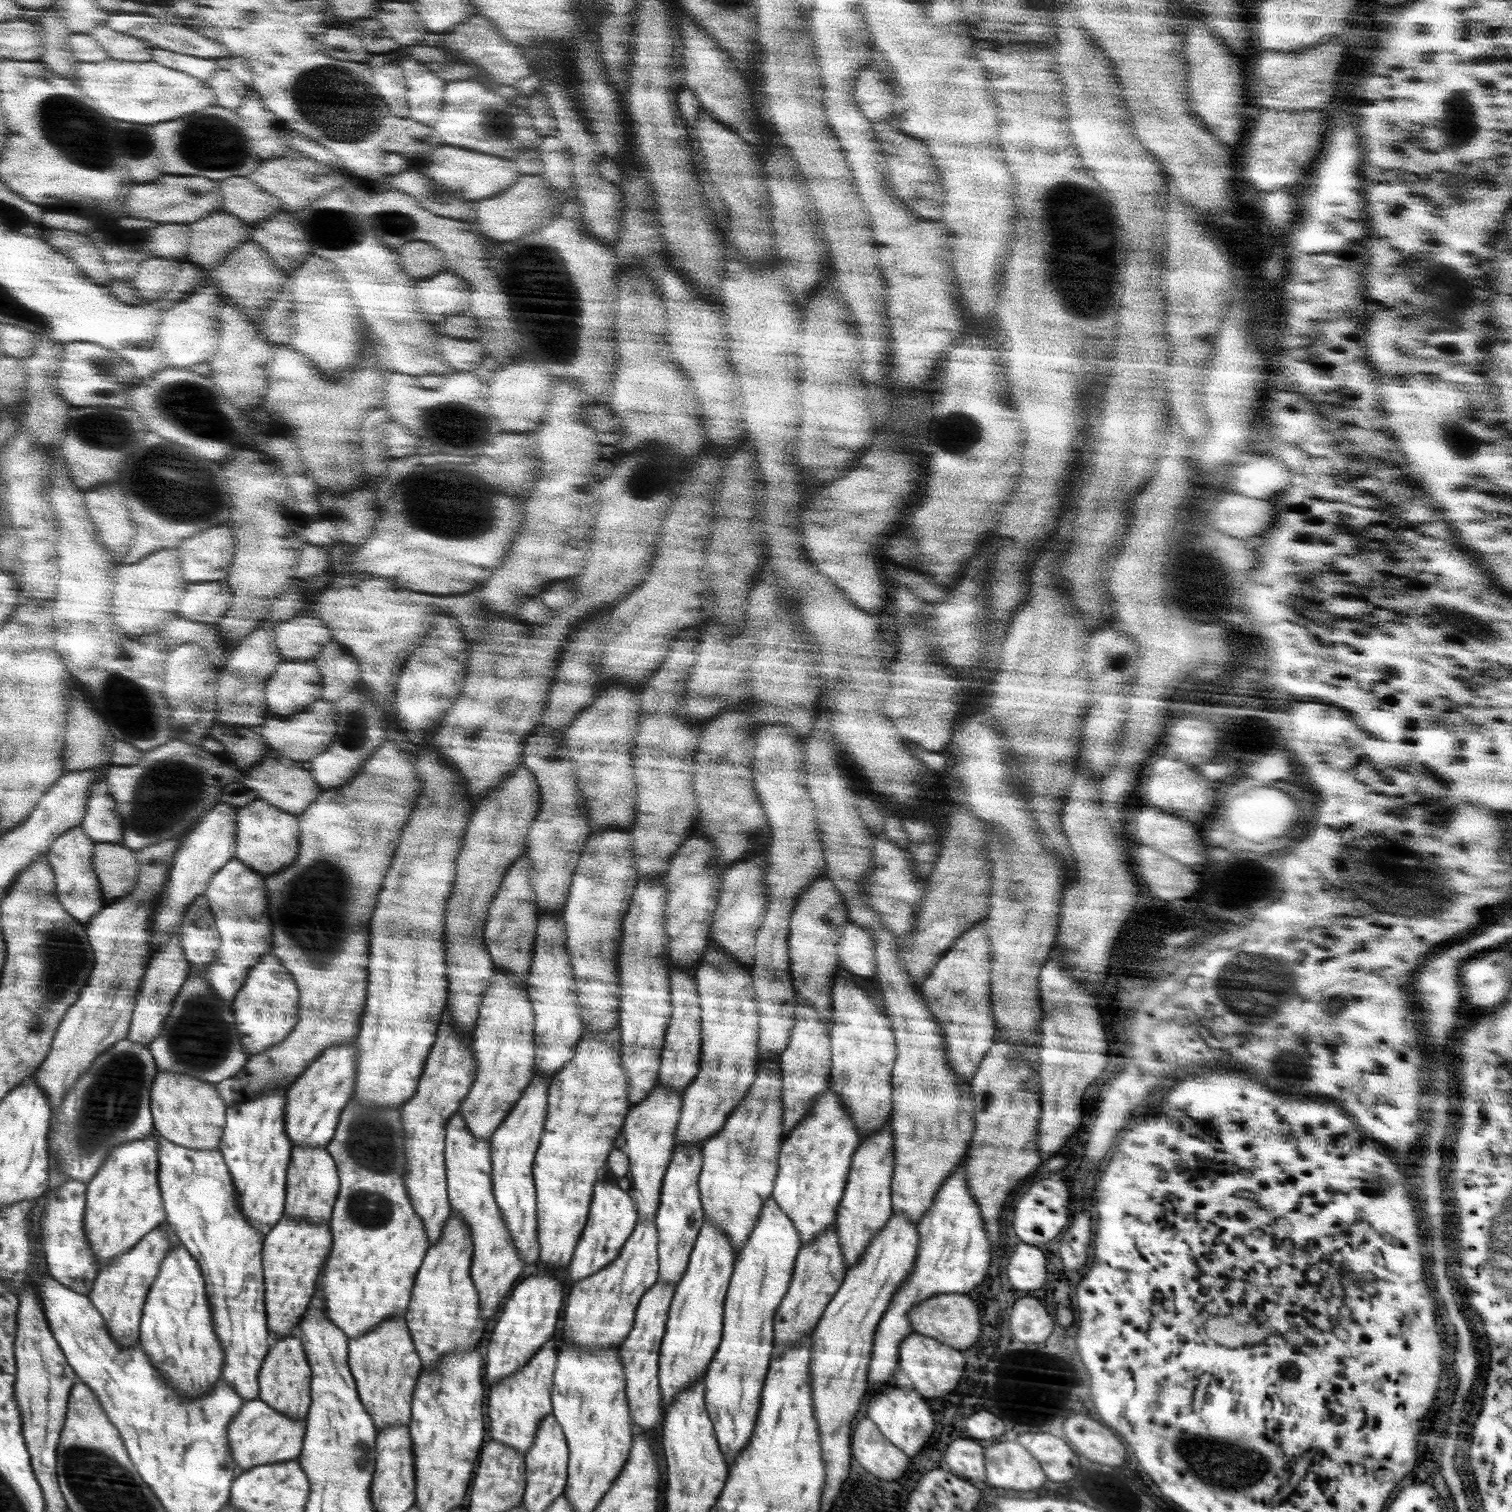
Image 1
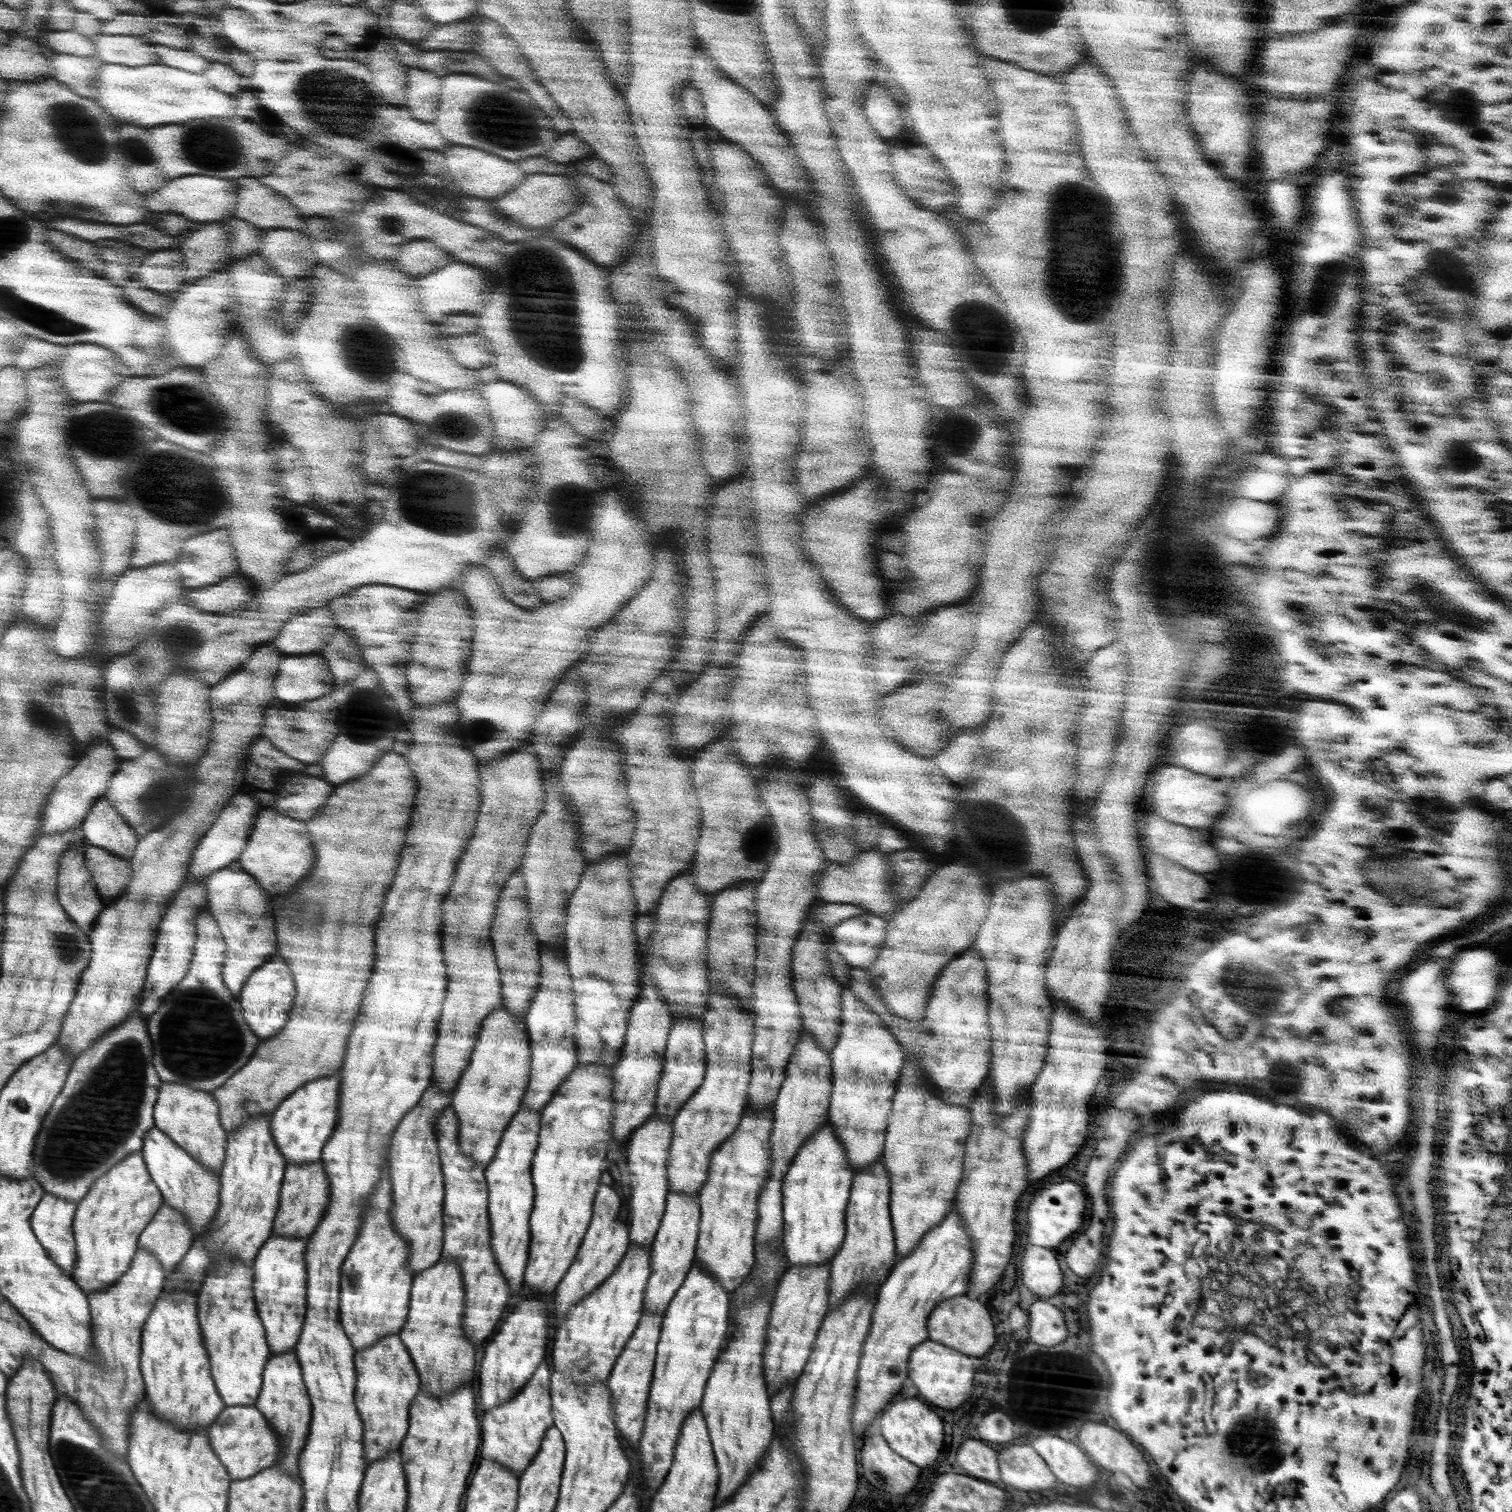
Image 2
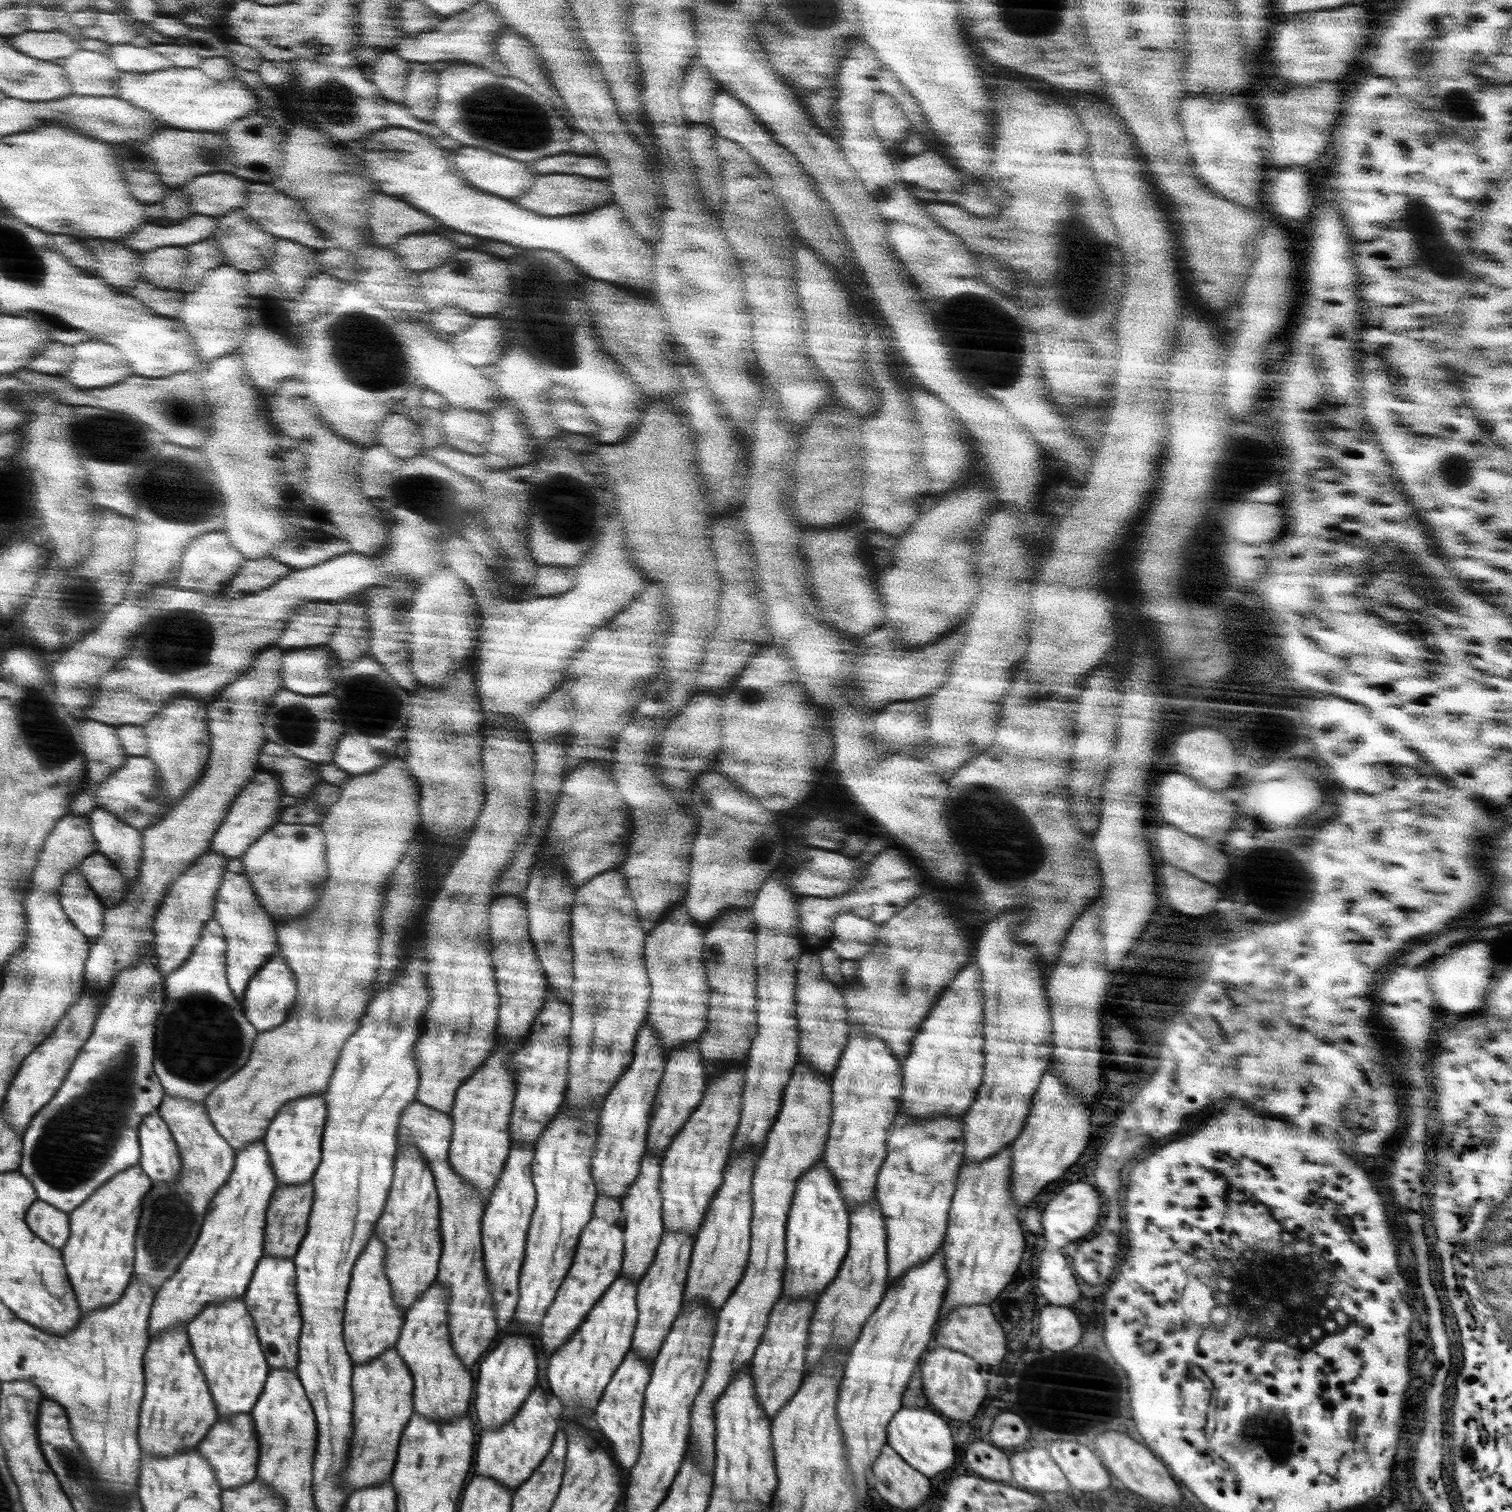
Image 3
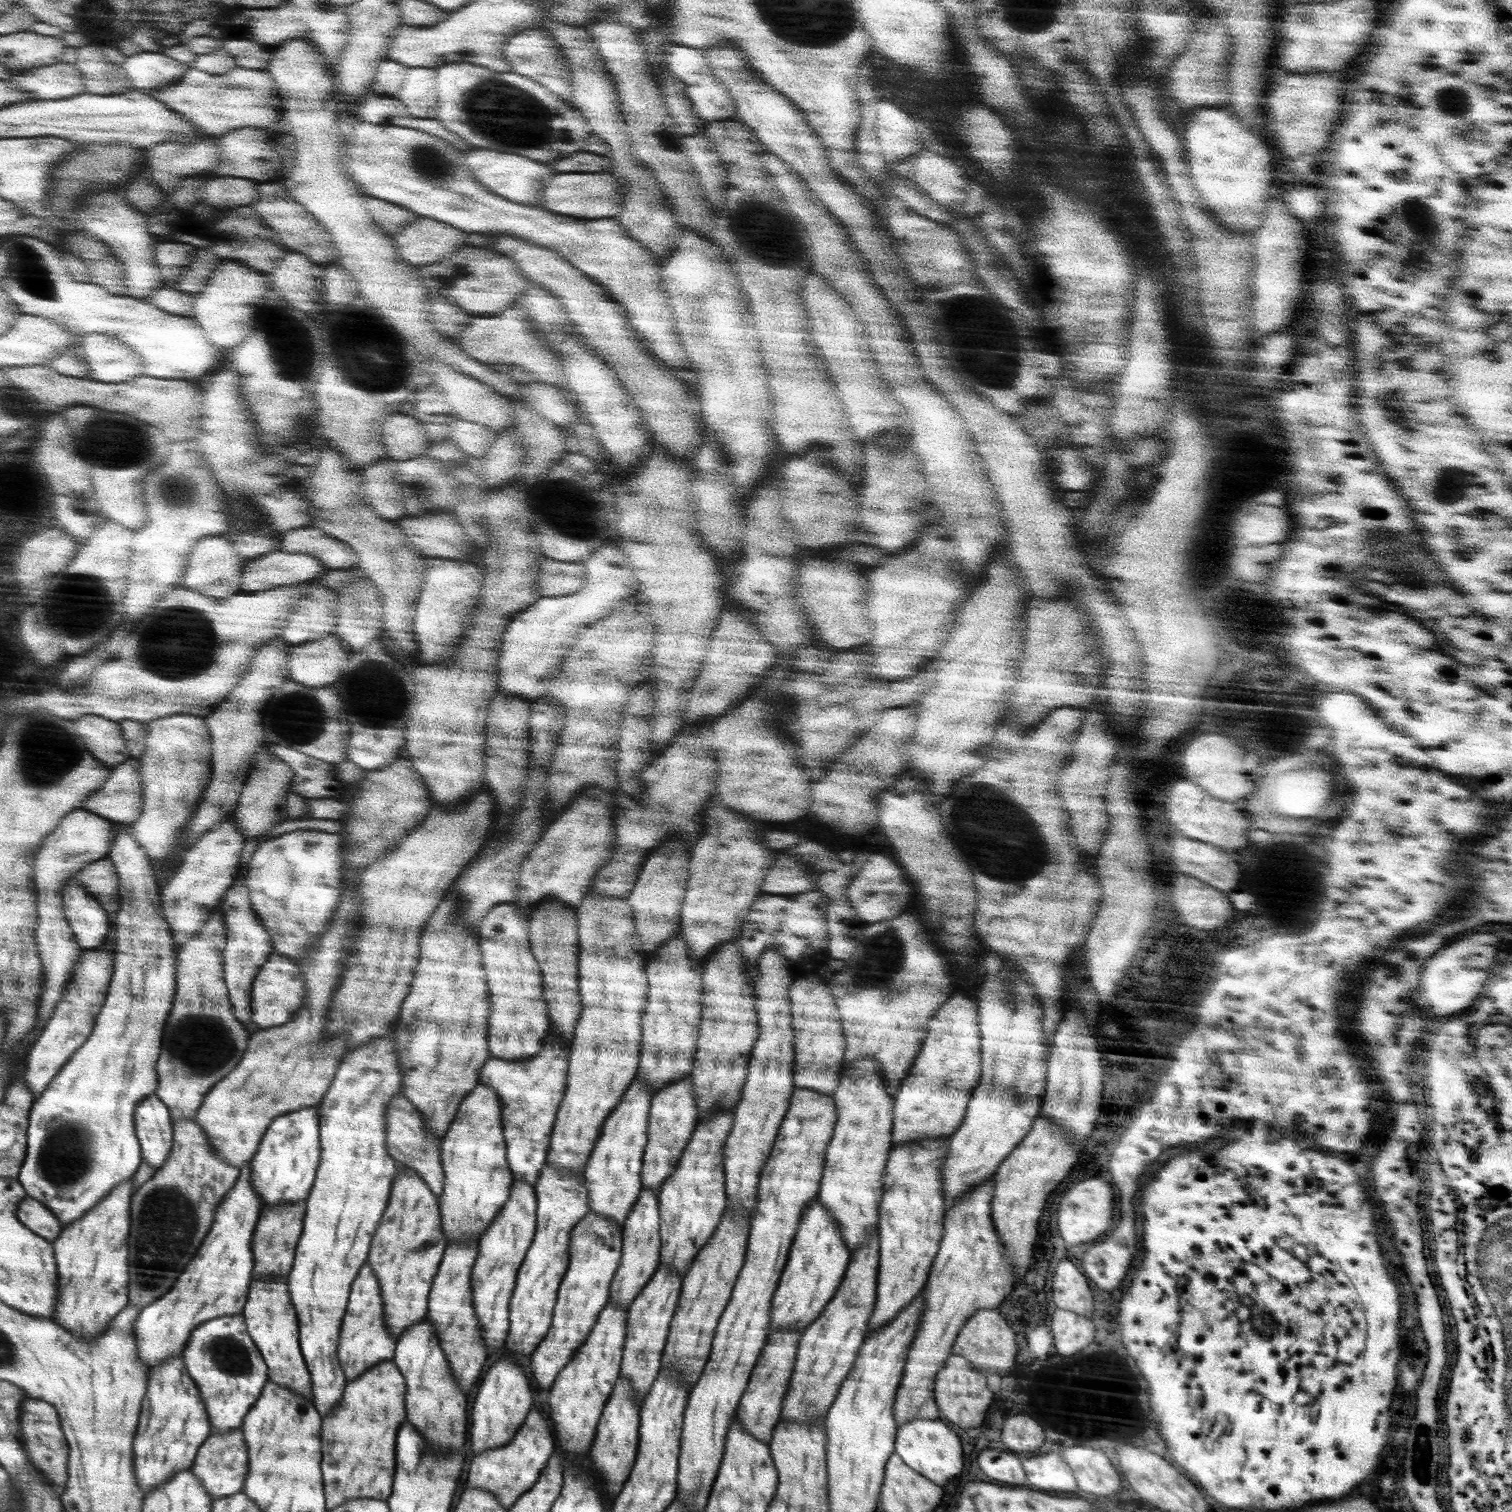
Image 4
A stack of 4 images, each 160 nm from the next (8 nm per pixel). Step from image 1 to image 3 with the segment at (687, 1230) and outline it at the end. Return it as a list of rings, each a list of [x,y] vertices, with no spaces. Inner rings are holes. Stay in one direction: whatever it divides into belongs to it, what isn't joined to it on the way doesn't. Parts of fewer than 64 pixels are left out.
[[[666,1231],[655,1255],[654,1263],[637,1284],[637,1309],[640,1314],[637,1316],[637,1326],[633,1334],[632,1351],[644,1357],[643,1362],[652,1366],[679,1312],[682,1311],[694,1241],[694,1237],[688,1233]]]

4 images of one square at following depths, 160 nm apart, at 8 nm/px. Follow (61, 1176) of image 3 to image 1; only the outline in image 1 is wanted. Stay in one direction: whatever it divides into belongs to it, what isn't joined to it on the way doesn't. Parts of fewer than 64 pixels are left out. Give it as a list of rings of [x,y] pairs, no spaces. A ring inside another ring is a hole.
[[[121,1040],[114,1048],[106,1051],[93,1066],[81,1076],[77,1085],[70,1089],[65,1102],[57,1114],[55,1131],[51,1136],[51,1157],[60,1162],[60,1169],[72,1180],[84,1180],[90,1184],[106,1165],[106,1160],[113,1150],[121,1144],[142,1140],[151,1135],[154,1129],[152,1115],[151,1088],[158,1075],[156,1060],[148,1045],[135,1043],[133,1040]]]

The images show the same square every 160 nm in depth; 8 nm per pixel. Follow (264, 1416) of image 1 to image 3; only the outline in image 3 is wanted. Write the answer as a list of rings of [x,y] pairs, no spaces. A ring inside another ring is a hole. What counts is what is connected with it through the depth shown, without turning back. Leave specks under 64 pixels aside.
[[[250,1413],[220,1417],[196,1449],[213,1465],[223,1490],[238,1488],[256,1479],[257,1464],[260,1462],[260,1438]]]

